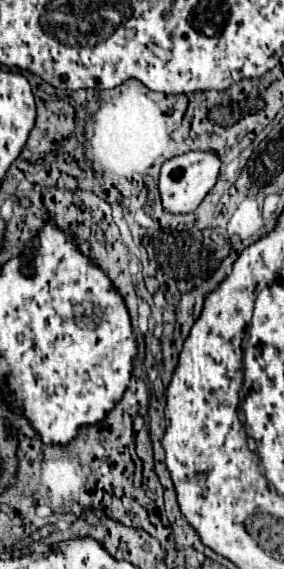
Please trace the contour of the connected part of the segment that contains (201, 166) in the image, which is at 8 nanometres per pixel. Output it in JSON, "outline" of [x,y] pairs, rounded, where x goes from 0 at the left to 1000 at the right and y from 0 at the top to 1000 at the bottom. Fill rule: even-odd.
{"outline":[[[658,267],[588,281],[567,292],[567,309],[560,309],[560,344],[574,369],[602,376],[680,373],[708,359],[708,351],[736,341],[736,334],[757,327],[771,313],[771,292],[778,281],[750,267]]]}

